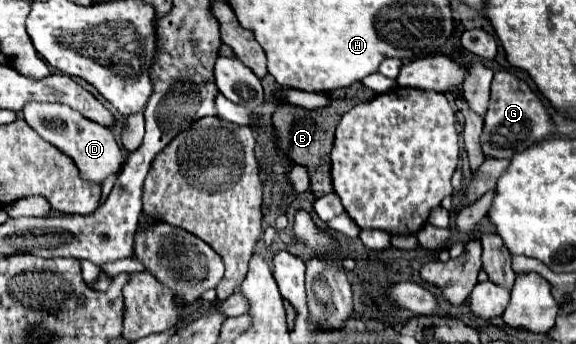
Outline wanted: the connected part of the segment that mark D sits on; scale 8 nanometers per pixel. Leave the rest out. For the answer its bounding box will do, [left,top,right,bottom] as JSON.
[22,103,124,183]

